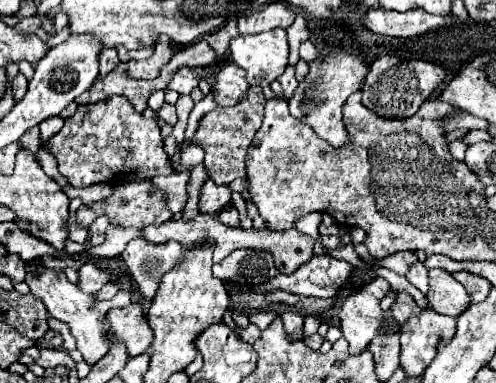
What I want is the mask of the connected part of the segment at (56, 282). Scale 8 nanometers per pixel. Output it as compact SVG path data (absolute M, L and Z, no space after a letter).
M40 269L40 275L32 275L28 271L26 283L30 285L30 293L44 301L50 317L54 317L54 319L58 319L58 321L62 321L70 327L70 333L76 339L78 351L82 353L84 361L90 367L94 363L98 363L108 353L112 339L110 339L110 327L108 327L108 321L106 321L106 313L108 313L108 309L113 307L129 305L131 303L129 292L119 291L109 301L96 301L92 295L86 295L76 285L72 285L62 271L52 271L52 269Z

